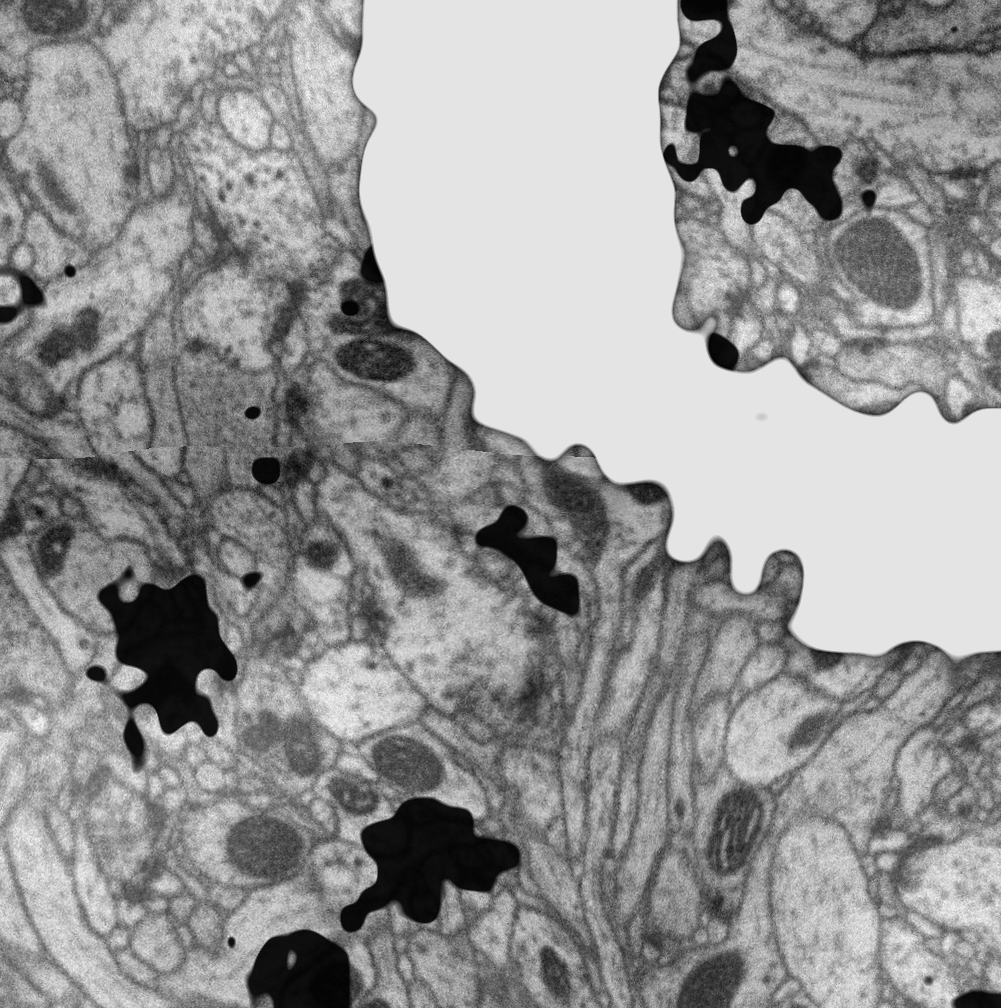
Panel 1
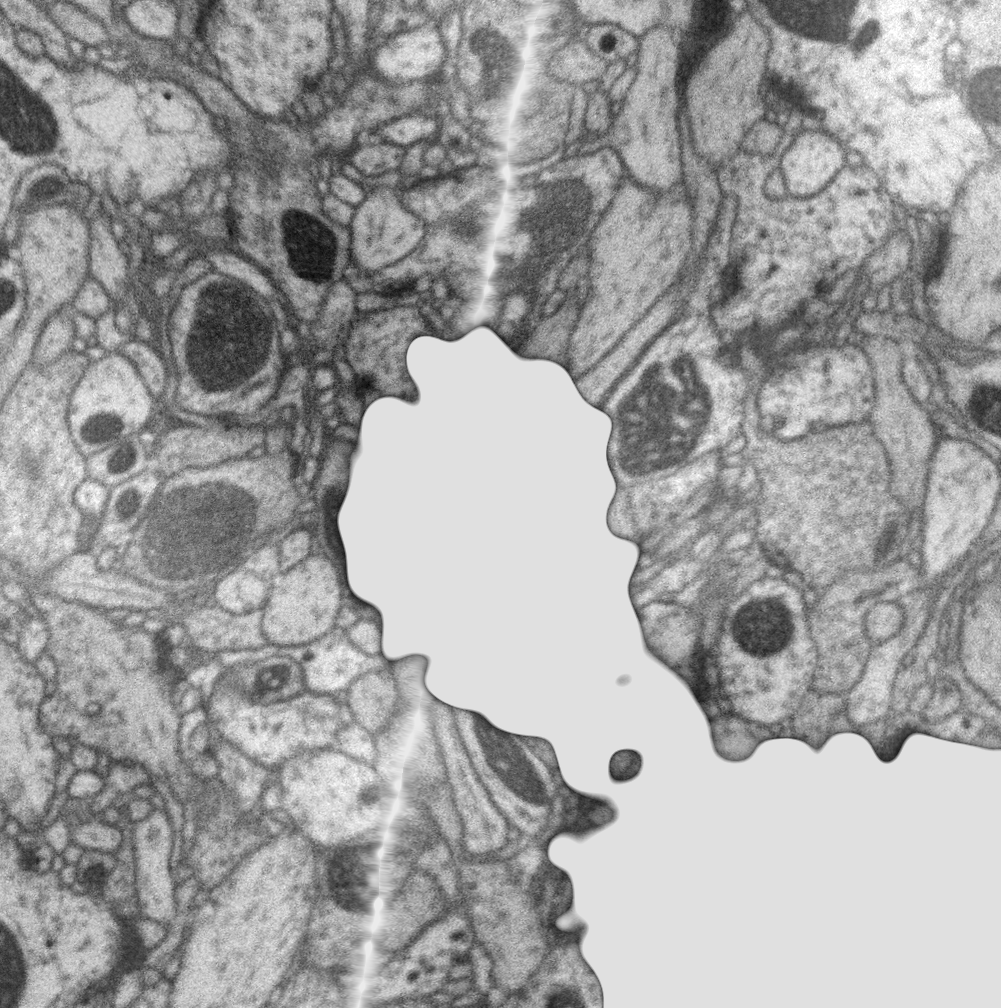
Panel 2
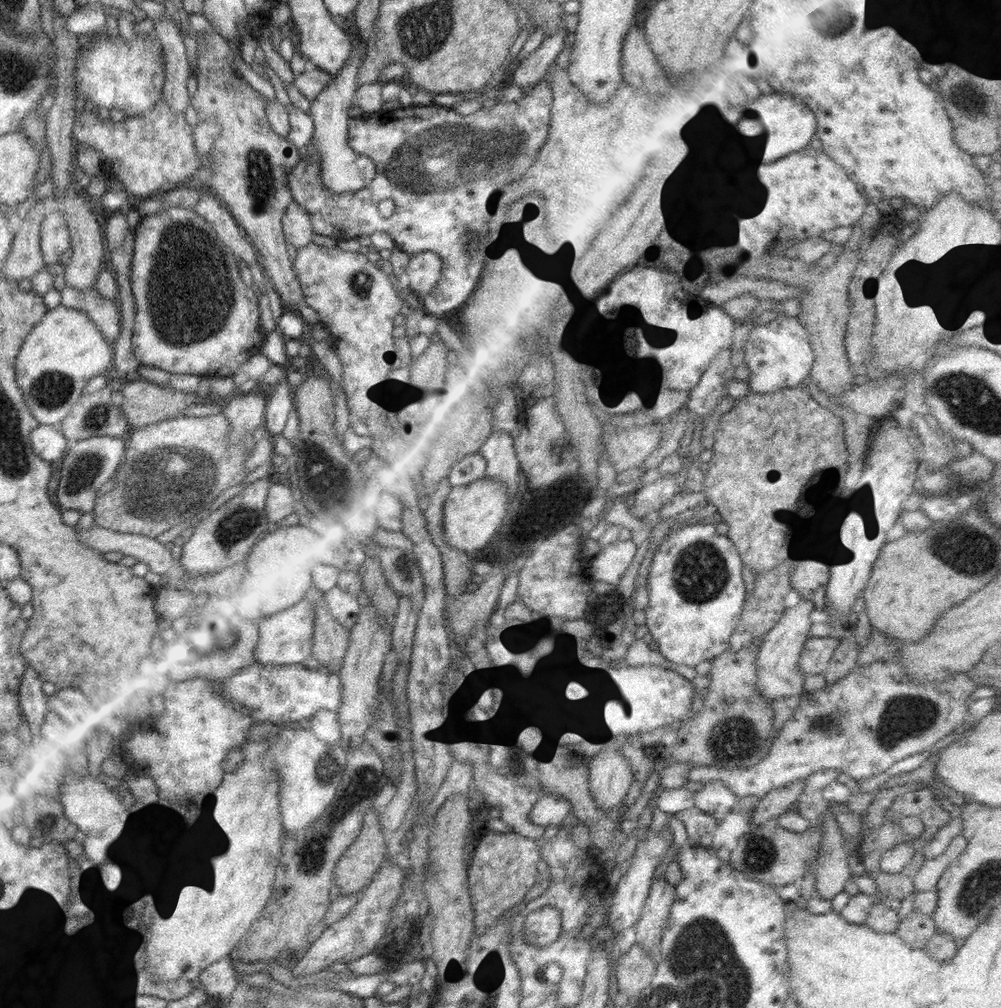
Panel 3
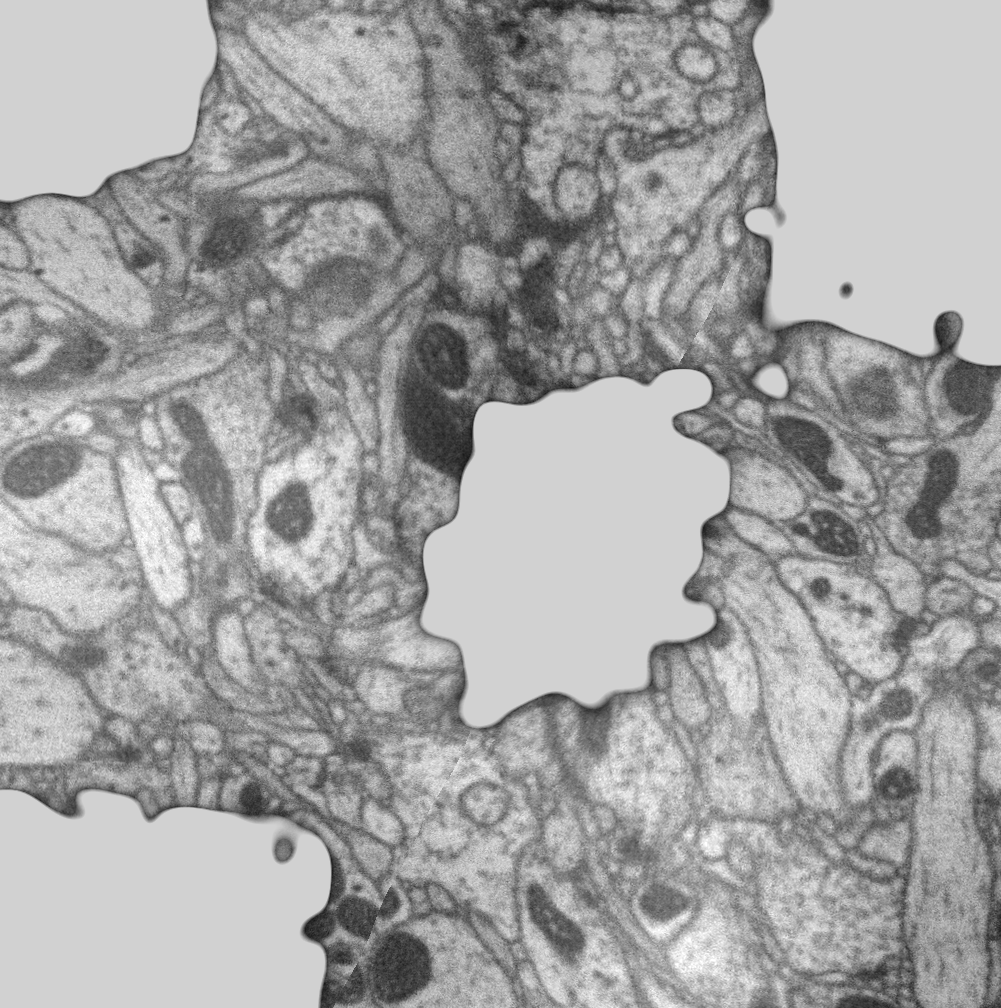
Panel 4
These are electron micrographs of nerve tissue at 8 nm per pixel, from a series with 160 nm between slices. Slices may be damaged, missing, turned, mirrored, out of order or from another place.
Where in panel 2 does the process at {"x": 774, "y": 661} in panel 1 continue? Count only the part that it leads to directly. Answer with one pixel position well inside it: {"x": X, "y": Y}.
{"x": 353, "y": 739}

